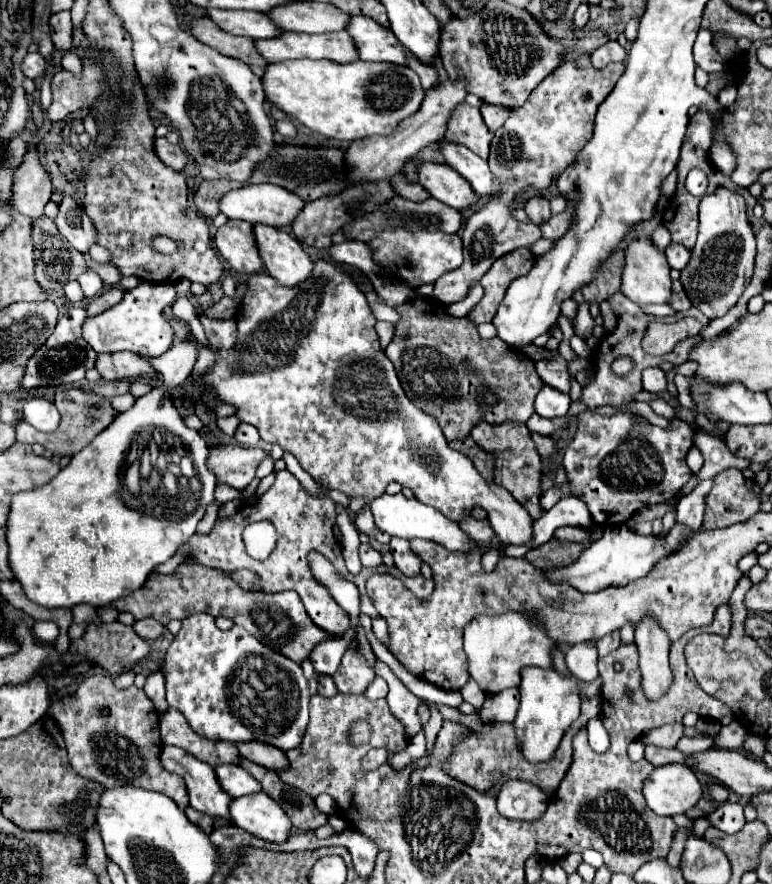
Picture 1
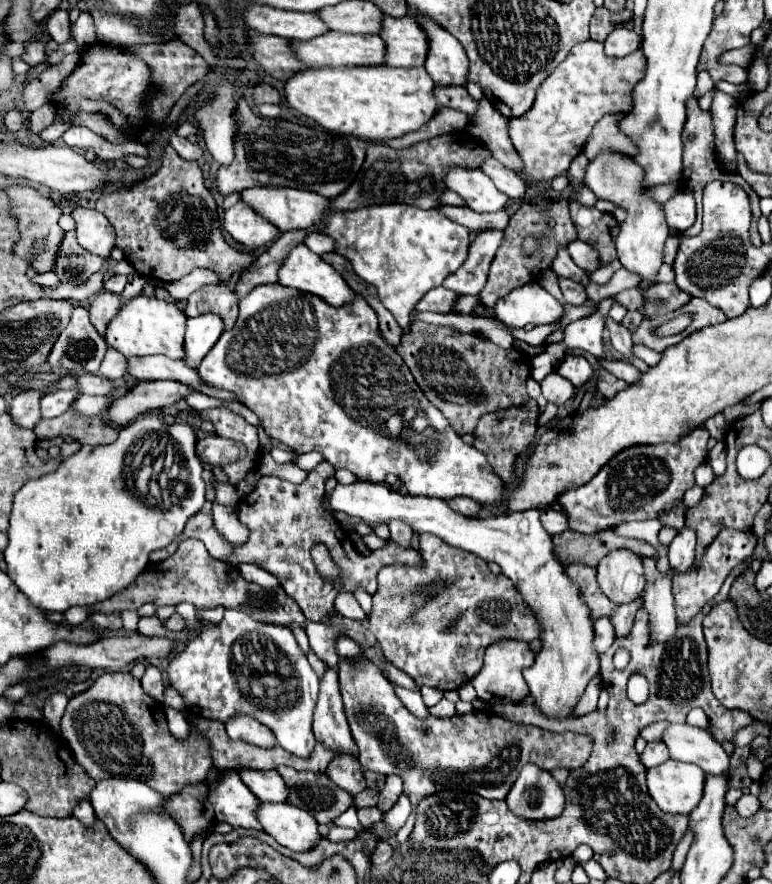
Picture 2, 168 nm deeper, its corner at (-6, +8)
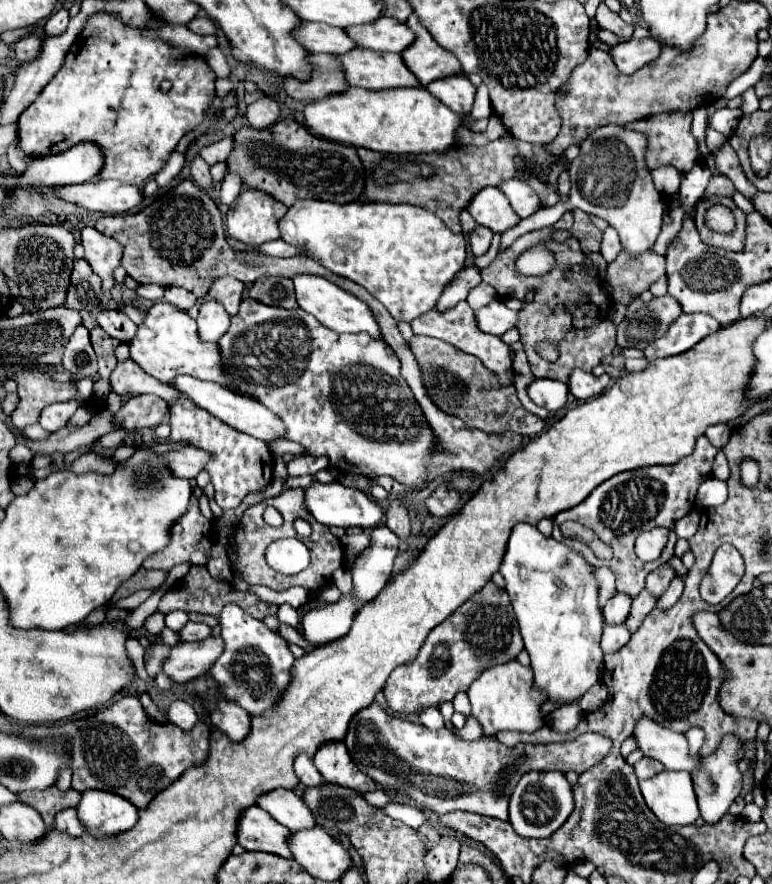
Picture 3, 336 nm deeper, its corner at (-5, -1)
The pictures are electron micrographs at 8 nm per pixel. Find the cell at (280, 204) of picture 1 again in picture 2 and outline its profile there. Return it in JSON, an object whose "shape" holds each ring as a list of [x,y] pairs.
{"shape":[[[282,186],[248,188],[242,192],[242,200],[254,206],[256,212],[280,228],[280,232],[320,226],[318,232],[336,242],[334,252],[348,258],[354,272],[376,288],[380,302],[404,328],[410,326],[408,316],[416,302],[420,302],[428,290],[442,286],[444,278],[456,272],[468,254],[468,228],[448,220],[438,210],[422,210],[404,204],[334,210],[326,196]]]}

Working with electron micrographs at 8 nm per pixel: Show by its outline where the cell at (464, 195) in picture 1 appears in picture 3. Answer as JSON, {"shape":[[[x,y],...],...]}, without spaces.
{"shape":[[[485,187],[483,191],[477,191],[467,205],[467,211],[479,225],[485,225],[495,233],[503,233],[519,223],[519,217],[511,209],[509,199],[497,187]]]}

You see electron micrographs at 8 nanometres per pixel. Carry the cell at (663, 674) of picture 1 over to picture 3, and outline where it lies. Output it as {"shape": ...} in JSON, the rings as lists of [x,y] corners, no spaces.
{"shape":[[[667,563],[661,565],[659,569],[655,569],[651,575],[647,575],[647,583],[645,583],[645,589],[651,591],[651,595],[657,595],[661,597],[663,591],[669,587],[671,579],[675,577],[675,571],[673,567],[669,567]]]}

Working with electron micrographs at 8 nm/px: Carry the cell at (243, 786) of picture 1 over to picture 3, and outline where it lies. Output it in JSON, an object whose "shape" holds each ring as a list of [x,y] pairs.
{"shape":[[[287,789],[269,791],[267,795],[261,795],[257,799],[257,805],[267,813],[271,813],[275,821],[289,827],[291,831],[309,829],[315,825],[311,811],[305,807],[305,803],[295,791],[287,791]]]}

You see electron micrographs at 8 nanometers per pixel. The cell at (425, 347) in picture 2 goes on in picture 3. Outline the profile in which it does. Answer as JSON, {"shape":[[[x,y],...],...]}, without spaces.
{"shape":[[[415,335],[409,341],[409,347],[419,361],[429,399],[447,415],[459,417],[467,427],[475,427],[487,433],[515,431],[525,437],[537,437],[537,433],[545,429],[545,421],[529,413],[521,405],[515,387],[499,387],[499,379],[495,379],[495,373],[487,371],[483,363],[479,363],[479,359],[475,359],[473,355],[463,355],[463,351],[451,347],[449,343],[421,335]]]}

